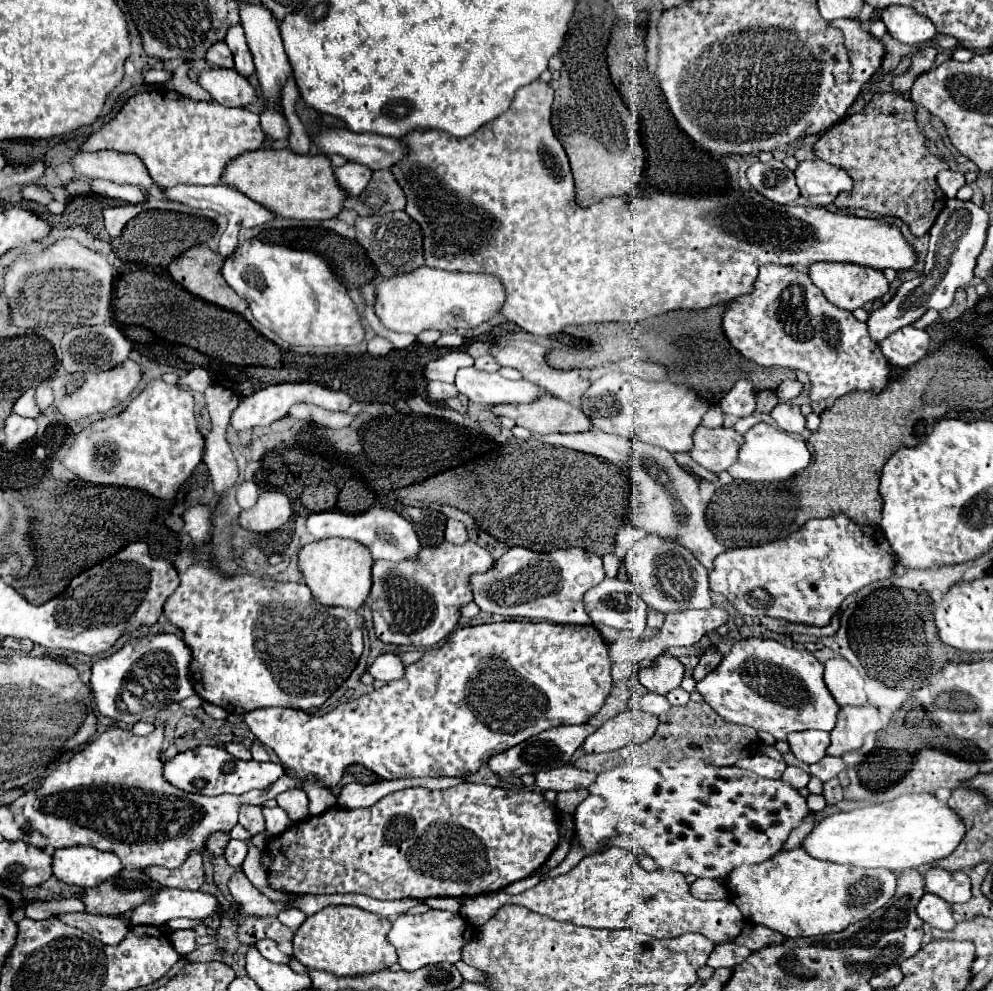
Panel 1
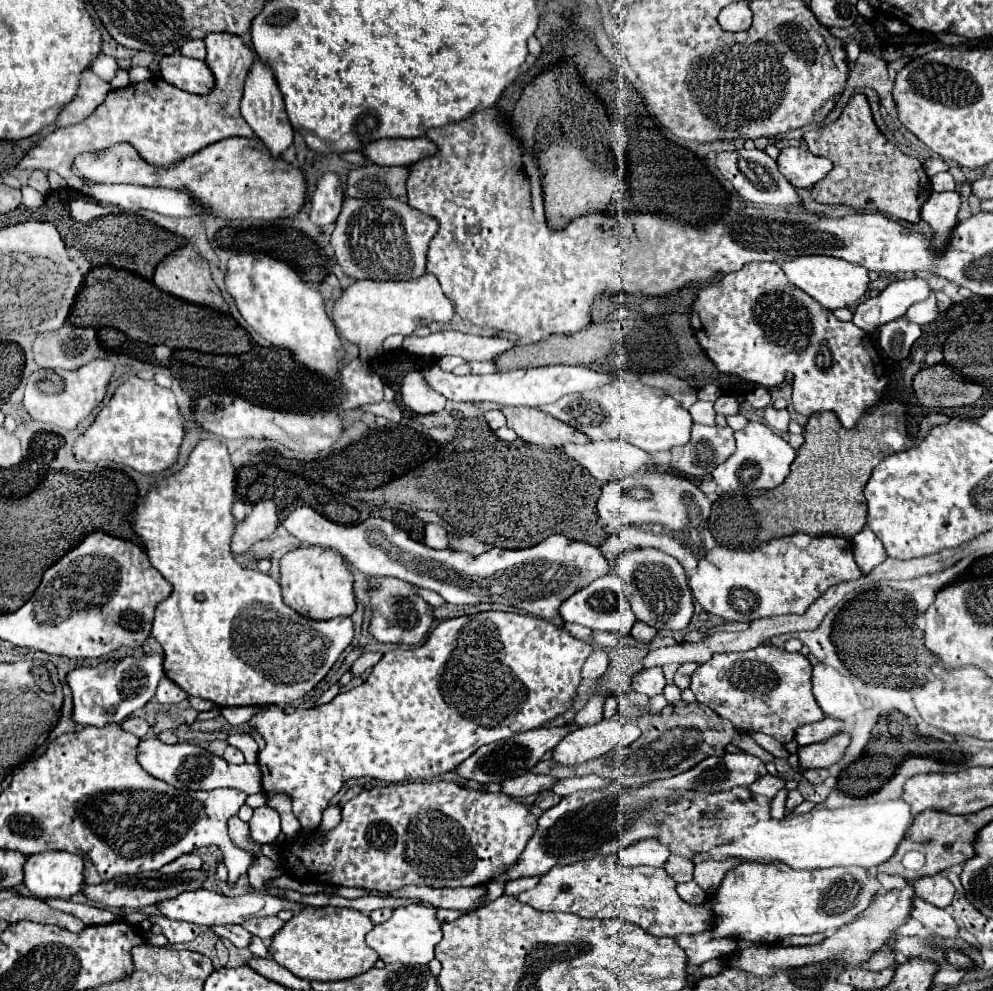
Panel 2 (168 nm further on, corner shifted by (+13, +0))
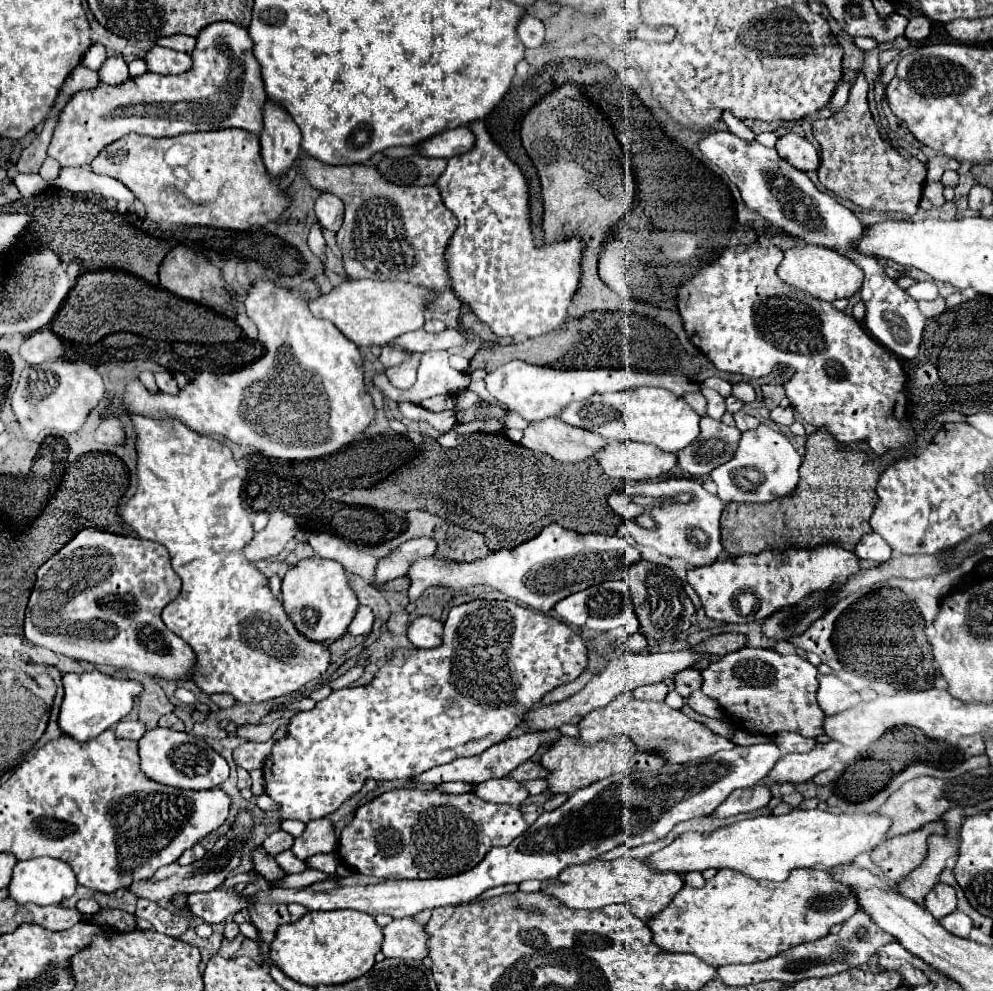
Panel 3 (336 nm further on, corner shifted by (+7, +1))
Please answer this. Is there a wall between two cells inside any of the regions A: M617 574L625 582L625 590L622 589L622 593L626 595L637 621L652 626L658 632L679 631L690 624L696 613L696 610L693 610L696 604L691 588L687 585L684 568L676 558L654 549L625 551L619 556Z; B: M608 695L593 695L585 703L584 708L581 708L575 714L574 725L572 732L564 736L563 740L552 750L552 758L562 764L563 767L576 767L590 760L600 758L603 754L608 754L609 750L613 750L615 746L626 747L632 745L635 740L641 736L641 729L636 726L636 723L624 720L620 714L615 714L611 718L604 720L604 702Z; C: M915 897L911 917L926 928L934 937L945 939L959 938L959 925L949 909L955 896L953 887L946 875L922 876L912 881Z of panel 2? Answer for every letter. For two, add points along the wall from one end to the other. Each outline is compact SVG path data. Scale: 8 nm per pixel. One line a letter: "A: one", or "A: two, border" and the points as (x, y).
A: one
B: two, border (602, 719), (589, 725), (575, 727)
C: two, border (915, 897), (921, 897), (939, 908), (948, 908)

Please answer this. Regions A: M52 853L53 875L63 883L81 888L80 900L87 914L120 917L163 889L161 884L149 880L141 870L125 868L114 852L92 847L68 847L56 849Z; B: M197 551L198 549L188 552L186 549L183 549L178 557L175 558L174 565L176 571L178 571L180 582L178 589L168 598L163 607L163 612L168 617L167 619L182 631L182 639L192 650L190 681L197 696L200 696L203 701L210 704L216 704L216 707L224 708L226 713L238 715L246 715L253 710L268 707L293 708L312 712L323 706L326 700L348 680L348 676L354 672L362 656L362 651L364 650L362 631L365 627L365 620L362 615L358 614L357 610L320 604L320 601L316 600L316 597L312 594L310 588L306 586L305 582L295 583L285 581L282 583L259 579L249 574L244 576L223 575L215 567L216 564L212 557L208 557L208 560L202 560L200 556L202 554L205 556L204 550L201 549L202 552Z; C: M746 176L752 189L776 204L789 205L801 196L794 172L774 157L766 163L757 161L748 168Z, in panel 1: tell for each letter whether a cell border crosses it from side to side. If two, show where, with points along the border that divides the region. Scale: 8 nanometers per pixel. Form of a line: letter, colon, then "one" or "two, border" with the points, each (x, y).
A: two, border (124, 866), (97, 885), (81, 889)
B: one
C: one

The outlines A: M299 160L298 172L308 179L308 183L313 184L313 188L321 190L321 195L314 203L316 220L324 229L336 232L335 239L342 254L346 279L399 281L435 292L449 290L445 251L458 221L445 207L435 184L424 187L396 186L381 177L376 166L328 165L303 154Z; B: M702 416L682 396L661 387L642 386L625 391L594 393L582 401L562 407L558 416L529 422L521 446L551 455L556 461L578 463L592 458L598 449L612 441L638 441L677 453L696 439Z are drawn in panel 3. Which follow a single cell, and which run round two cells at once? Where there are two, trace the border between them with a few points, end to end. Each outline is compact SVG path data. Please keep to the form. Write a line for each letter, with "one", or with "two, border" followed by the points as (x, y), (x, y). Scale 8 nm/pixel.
A: two, border (321, 192), (332, 192), (343, 204), (342, 222), (337, 232)
B: two, border (557, 417), (568, 424), (600, 434), (608, 441)

